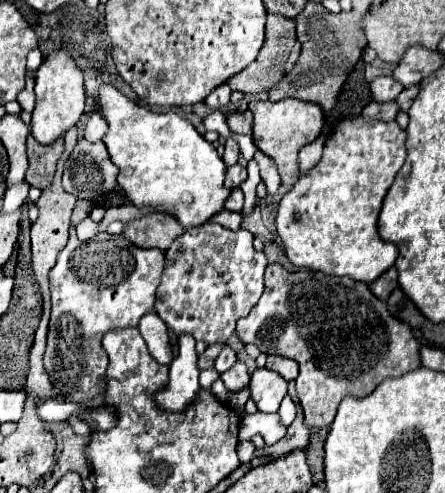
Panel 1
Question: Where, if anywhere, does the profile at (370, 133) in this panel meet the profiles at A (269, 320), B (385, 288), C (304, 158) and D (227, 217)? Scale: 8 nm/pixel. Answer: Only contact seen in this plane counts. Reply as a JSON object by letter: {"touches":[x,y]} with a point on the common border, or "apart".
{"A":{"touches":[334,274]},"B":{"touches":[381,274]},"C":{"touches":[319,159]},"D":"apart"}

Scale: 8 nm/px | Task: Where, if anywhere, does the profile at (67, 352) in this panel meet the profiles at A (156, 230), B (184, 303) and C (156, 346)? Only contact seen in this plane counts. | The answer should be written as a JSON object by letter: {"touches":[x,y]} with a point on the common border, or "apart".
{"A":{"touches":[140,246]},"B":{"touches":[159,282]},"C":{"touches":[143,315]}}

